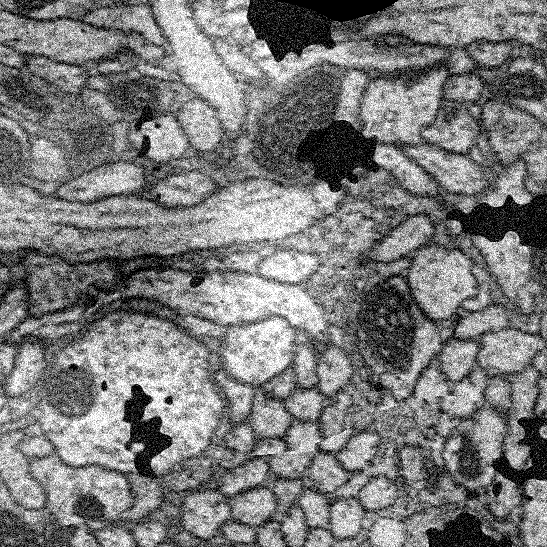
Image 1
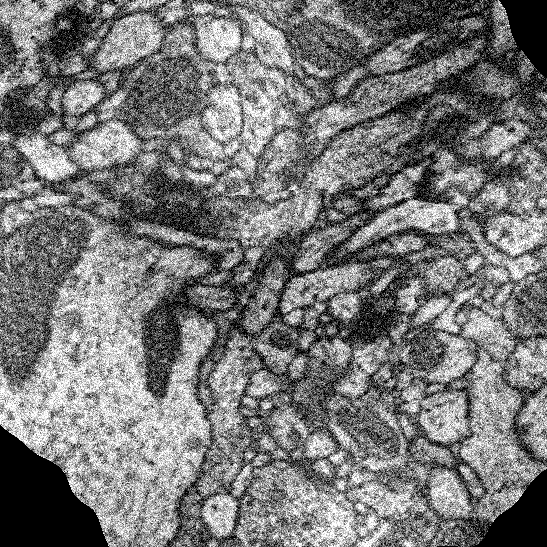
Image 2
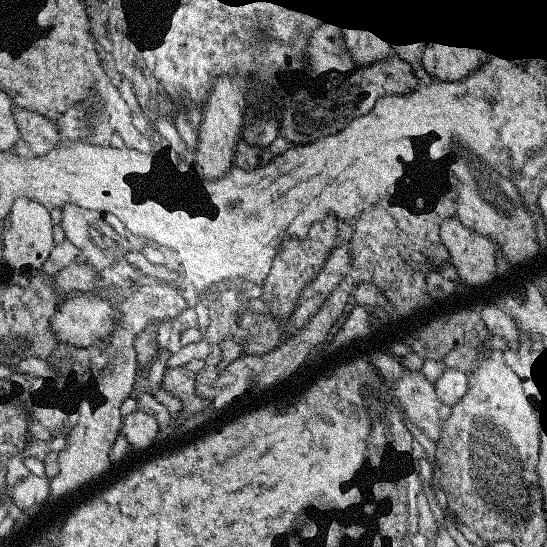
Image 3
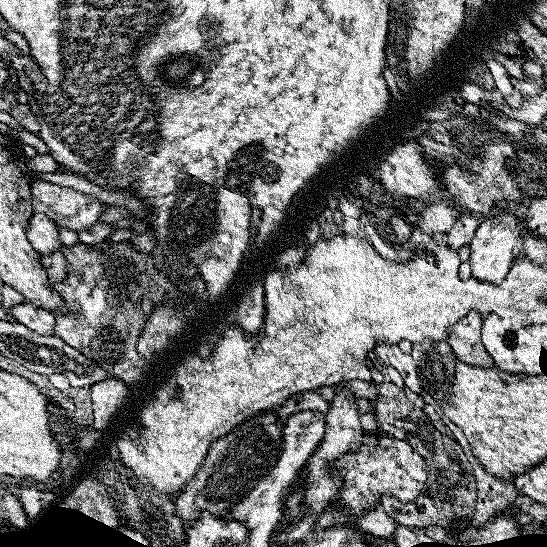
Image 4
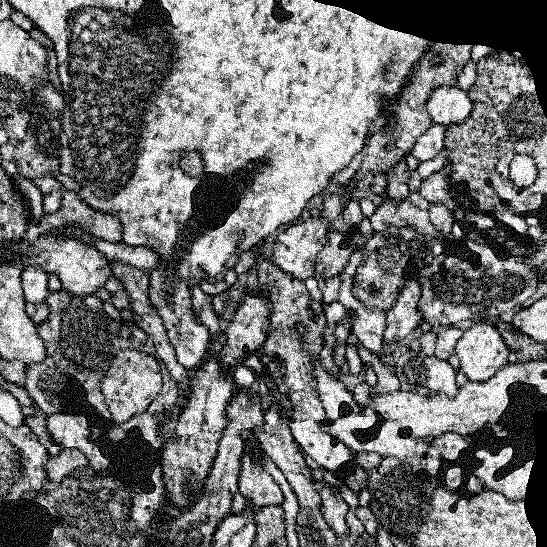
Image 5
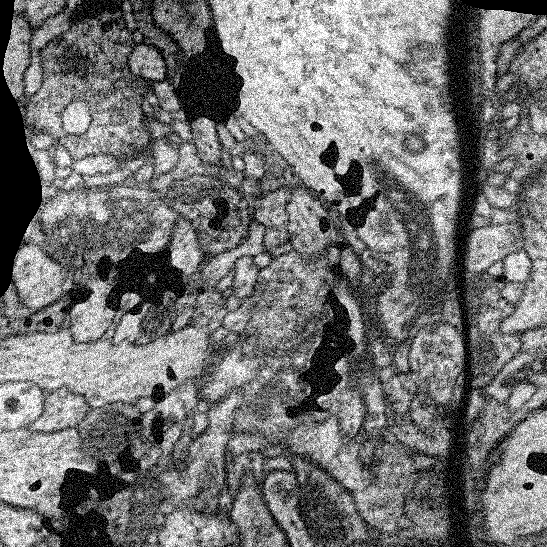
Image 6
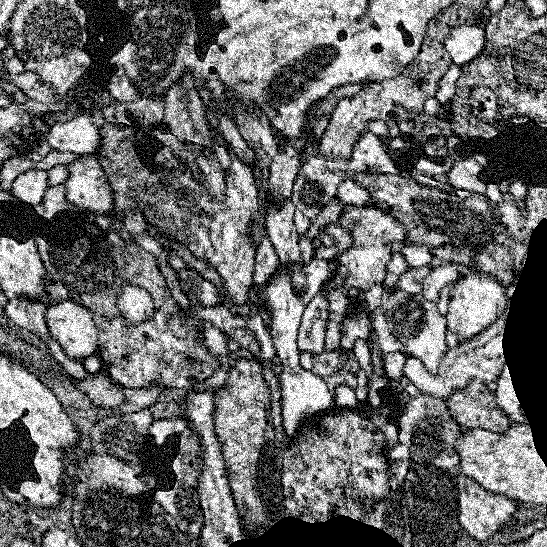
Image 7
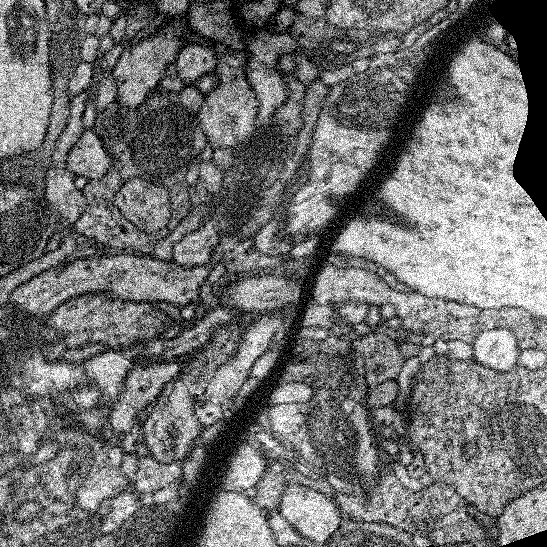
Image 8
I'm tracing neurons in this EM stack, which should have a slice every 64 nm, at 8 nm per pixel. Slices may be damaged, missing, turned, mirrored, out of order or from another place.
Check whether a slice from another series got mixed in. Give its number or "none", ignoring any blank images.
1

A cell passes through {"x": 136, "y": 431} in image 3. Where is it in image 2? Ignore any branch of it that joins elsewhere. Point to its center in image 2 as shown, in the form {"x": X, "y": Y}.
{"x": 265, "y": 383}

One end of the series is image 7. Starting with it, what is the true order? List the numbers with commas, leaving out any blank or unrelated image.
7, 2, 8, 5, 6, 4, 3

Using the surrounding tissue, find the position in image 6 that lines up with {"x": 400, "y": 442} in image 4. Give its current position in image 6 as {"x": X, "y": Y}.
{"x": 186, "y": 510}

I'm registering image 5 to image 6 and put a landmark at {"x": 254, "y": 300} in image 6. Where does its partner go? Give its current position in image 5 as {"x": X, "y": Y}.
{"x": 322, "y": 352}

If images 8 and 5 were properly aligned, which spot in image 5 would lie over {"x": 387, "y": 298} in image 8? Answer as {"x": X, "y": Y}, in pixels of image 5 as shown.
{"x": 355, "y": 184}

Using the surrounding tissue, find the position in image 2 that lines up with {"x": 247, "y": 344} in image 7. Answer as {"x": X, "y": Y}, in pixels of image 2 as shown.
{"x": 345, "y": 199}

